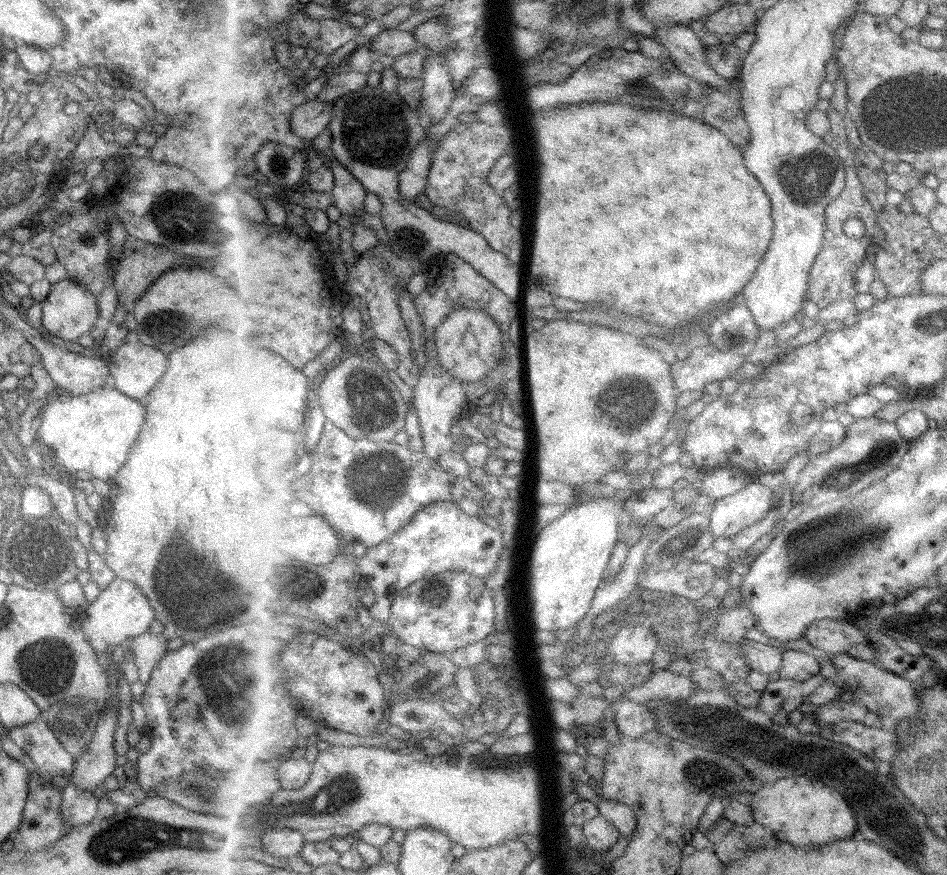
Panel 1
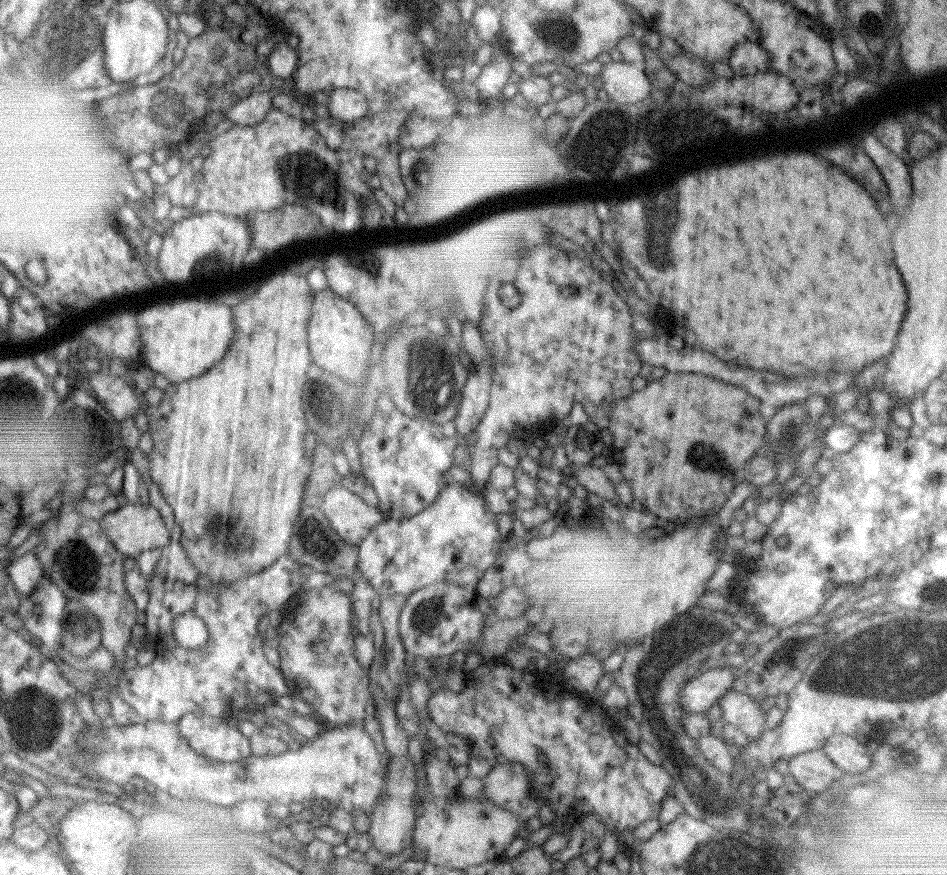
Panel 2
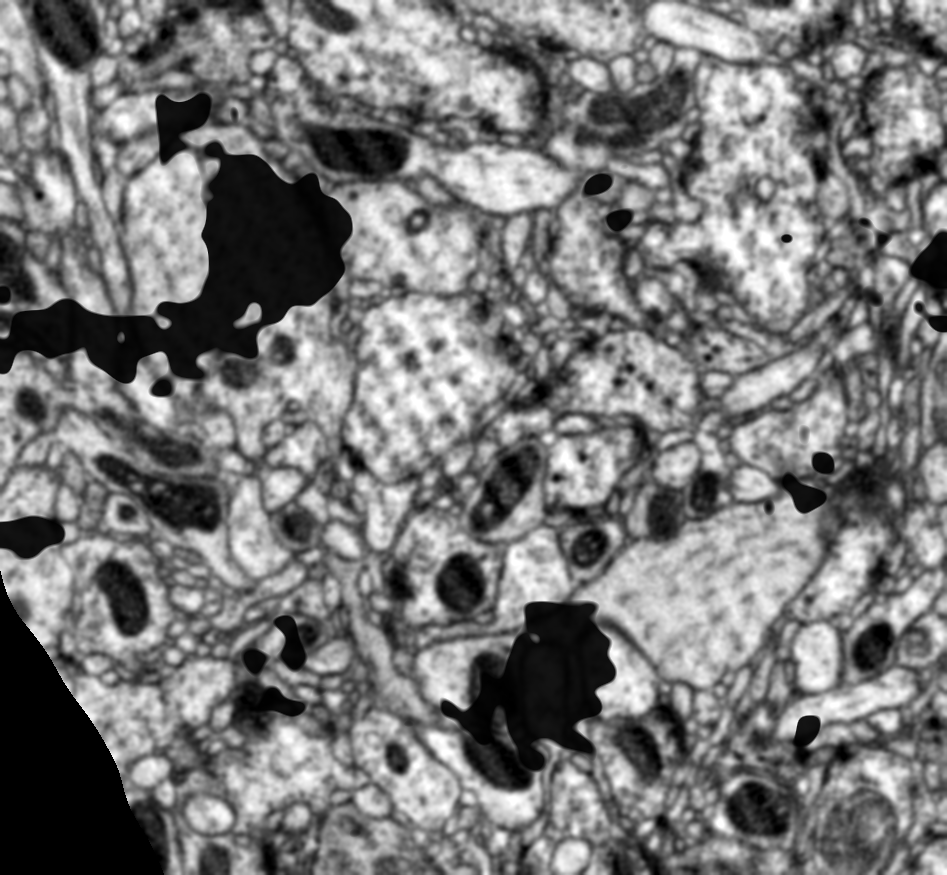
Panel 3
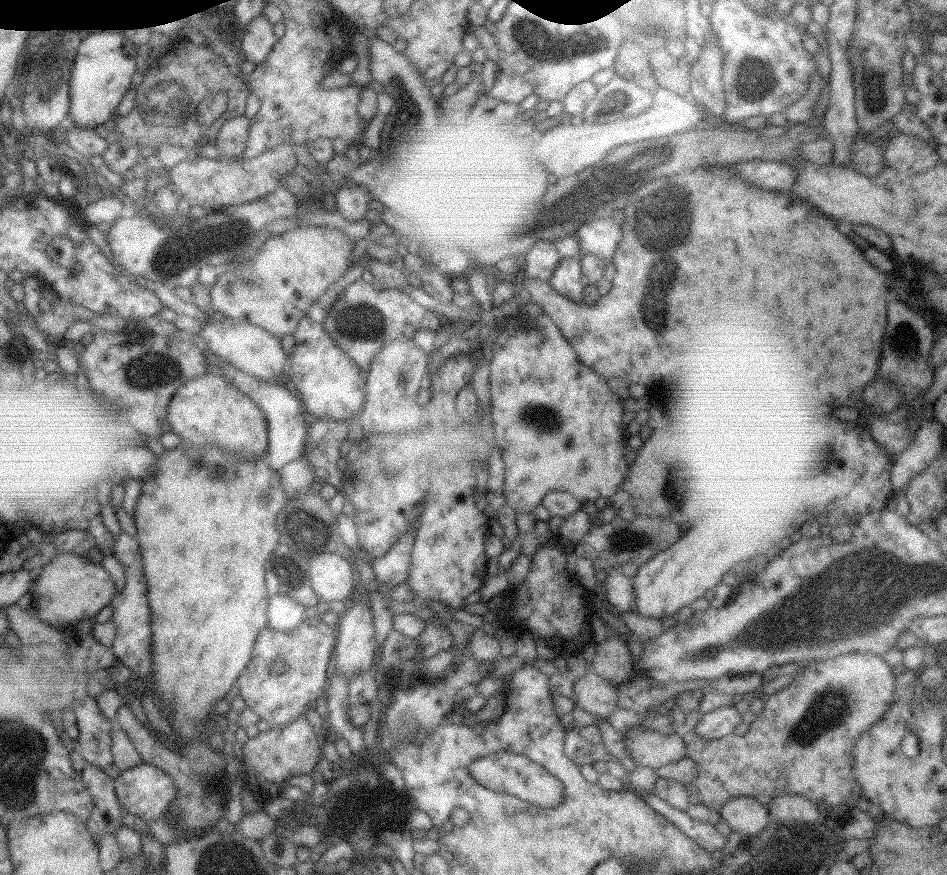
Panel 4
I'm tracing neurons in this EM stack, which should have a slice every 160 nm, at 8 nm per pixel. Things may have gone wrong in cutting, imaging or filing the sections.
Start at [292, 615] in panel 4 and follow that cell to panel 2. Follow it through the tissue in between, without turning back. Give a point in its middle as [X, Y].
[231, 675]

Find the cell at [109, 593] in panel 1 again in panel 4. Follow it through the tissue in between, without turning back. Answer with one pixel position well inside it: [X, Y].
[70, 590]

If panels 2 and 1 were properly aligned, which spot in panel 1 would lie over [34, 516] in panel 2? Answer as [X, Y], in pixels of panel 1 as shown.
[2, 637]

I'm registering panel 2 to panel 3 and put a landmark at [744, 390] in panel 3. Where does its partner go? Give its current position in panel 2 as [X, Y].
[385, 623]

